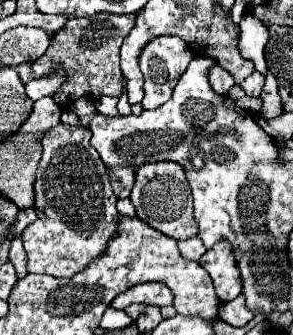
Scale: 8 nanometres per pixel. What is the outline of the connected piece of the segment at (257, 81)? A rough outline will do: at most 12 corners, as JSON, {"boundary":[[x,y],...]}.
{"boundary":[[252,72],[240,86],[248,96],[260,96],[264,74]]}

